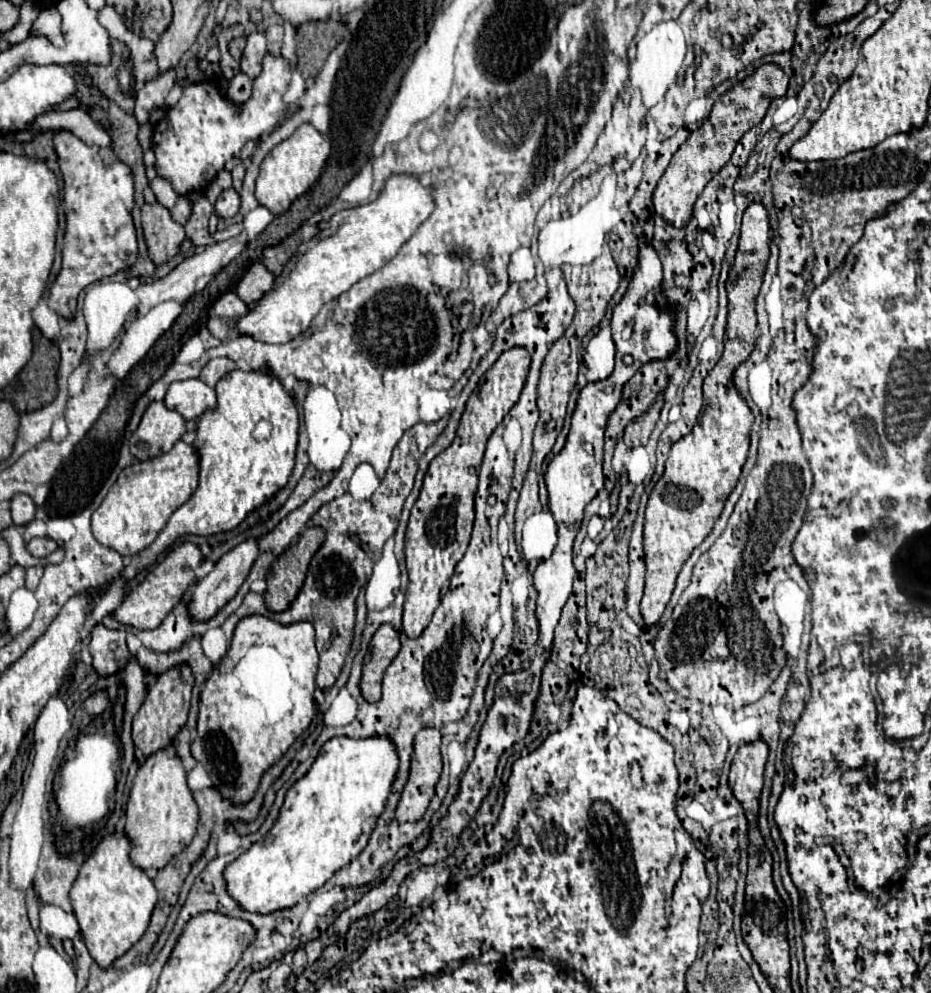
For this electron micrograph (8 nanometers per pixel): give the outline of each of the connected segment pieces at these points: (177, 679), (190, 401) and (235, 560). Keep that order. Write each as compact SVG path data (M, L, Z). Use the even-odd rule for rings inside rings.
M179 665L179 667L171 667L171 671L165 671L163 675L159 675L157 683L153 687L149 687L149 695L133 719L133 741L135 741L135 749L141 753L143 759L147 759L149 755L153 755L159 749L169 747L169 743L175 739L175 735L185 725L187 713L189 713L193 681L195 681L195 677L191 673L191 669L187 665Z
M185 379L169 385L167 395L163 399L165 407L177 411L183 419L197 419L207 409L215 407L217 397L215 389L207 387L201 379Z
M245 539L243 543L239 543L237 547L233 547L231 551L227 551L217 563L215 563L215 569L199 581L199 585L195 587L195 593L189 597L191 603L189 603L189 613L195 617L195 619L211 619L227 601L231 601L237 593L237 589L241 587L241 583L245 581L247 573L251 571L251 565L255 563L259 555L259 547L257 547L257 539Z

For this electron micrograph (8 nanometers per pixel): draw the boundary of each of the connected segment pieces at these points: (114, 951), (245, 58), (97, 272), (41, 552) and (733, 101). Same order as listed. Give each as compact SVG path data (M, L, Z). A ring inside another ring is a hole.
M109 833L79 867L79 875L71 887L73 913L79 921L81 935L91 957L105 969L117 957L127 953L145 933L157 903L157 891L147 873L131 863L131 839L127 835Z
M255 31L247 37L247 45L243 49L243 55L241 55L241 71L249 77L249 79L255 79L259 73L261 73L261 61L263 61L263 55L267 51L267 39L261 31Z
M59 131L55 135L55 151L59 155L59 167L65 179L65 241L71 237L71 253L69 245L65 245L63 267L57 277L57 287L51 289L49 307L55 313L71 319L75 313L75 301L87 285L109 277L119 269L131 267L137 259L137 235L131 217L135 203L133 175L129 165L117 163L115 153L89 147L69 131Z
M35 537L35 539L31 539L31 541L27 543L27 551L29 551L31 555L35 555L35 557L47 557L47 555L51 555L57 547L59 547L59 545L57 545L53 539L49 539L49 537Z
M767 63L715 101L713 111L707 119L711 129L697 129L689 135L689 139L673 155L669 167L665 169L661 181L653 191L653 207L667 223L671 223L673 227L687 225L693 213L693 203L697 201L703 187L731 159L731 153L737 141L743 137L743 133L747 133L751 127L761 123L769 103L775 97L785 95L787 85L789 85L789 77L783 73L783 69L773 63Z

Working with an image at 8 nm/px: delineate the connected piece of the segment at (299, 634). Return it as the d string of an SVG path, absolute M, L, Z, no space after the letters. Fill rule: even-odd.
M265 615L243 617L233 633L227 655L215 665L211 677L201 691L197 737L191 743L195 759L205 763L213 787L233 803L245 803L253 797L261 775L295 743L309 727L315 715L315 675L317 675L315 631L307 621L281 625Z

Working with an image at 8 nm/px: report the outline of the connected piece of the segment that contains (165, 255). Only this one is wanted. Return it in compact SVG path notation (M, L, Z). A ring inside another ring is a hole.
M145 203L141 207L141 227L153 263L165 263L179 253L179 245L185 239L185 229L171 219L169 209L159 203Z

